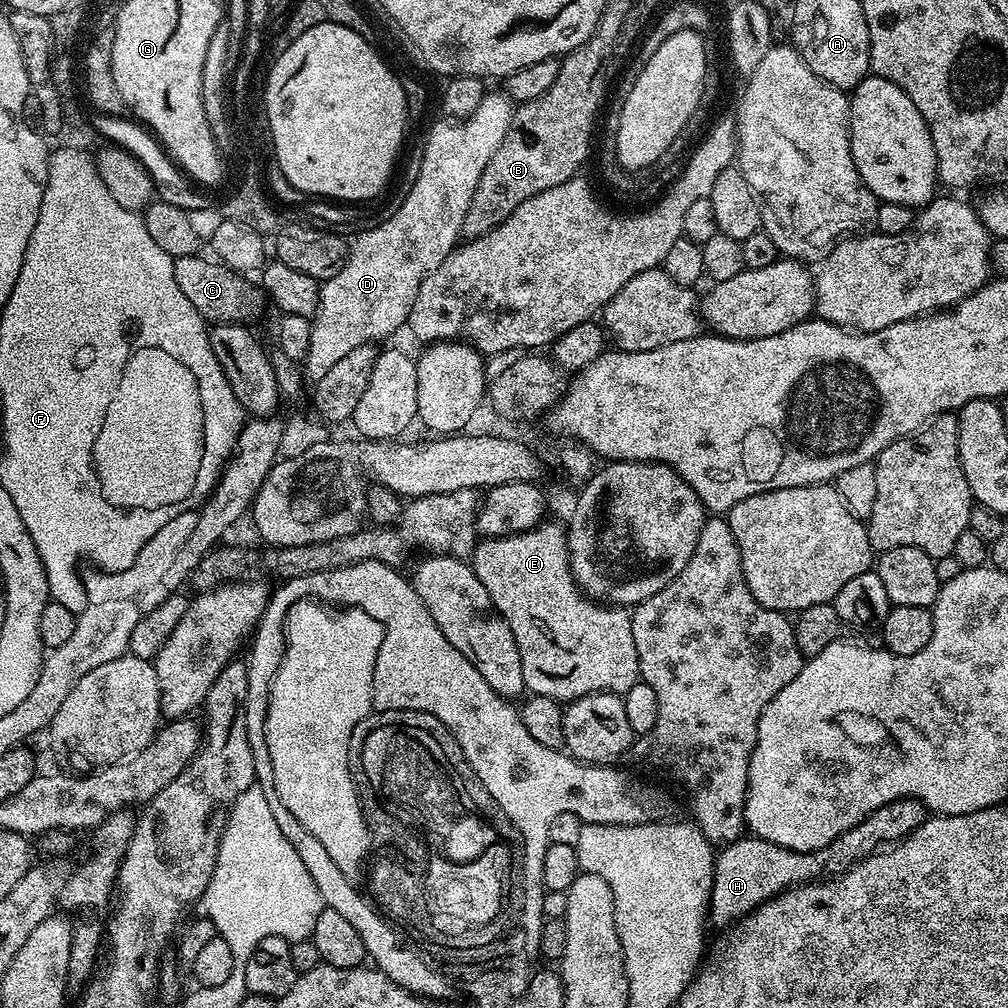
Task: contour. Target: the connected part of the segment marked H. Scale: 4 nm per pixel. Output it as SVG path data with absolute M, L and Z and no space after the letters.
M907 796L874 810L862 823L846 830L816 852L792 852L789 848L759 840L751 834L731 841L715 853L712 893L708 899L711 923L716 923L720 930L727 929L754 911L758 905L773 900L785 888L795 888L798 884L816 882L821 878L835 878L841 872L848 871L853 864L873 855L881 846L899 842L918 830L918 826L922 826L929 815L921 800Z

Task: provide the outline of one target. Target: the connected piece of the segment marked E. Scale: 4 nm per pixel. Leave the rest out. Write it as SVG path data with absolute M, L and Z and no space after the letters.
M541 522L536 527L525 532L519 532L513 536L489 536L481 539L470 557L471 568L476 572L477 578L481 580L482 586L489 592L493 605L500 612L501 618L509 624L514 641L517 642L518 652L521 655L524 687L531 695L548 696L552 700L571 702L583 696L594 694L595 692L605 691L622 694L626 690L630 690L630 686L634 686L640 680L638 650L634 646L634 630L632 629L632 617L629 609L624 606L609 606L585 595L582 589L576 584L576 579L570 566L570 558L568 557L568 534L565 525L563 523L548 523Z

